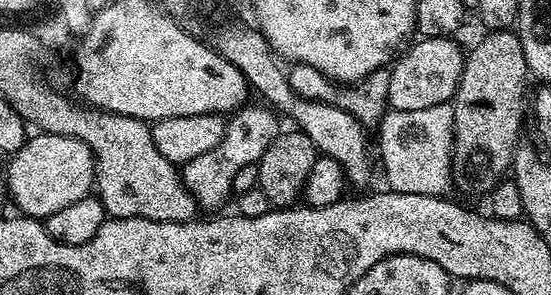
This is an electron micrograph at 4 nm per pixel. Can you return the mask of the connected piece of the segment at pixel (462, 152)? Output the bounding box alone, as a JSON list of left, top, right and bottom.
[450,31,529,194]

